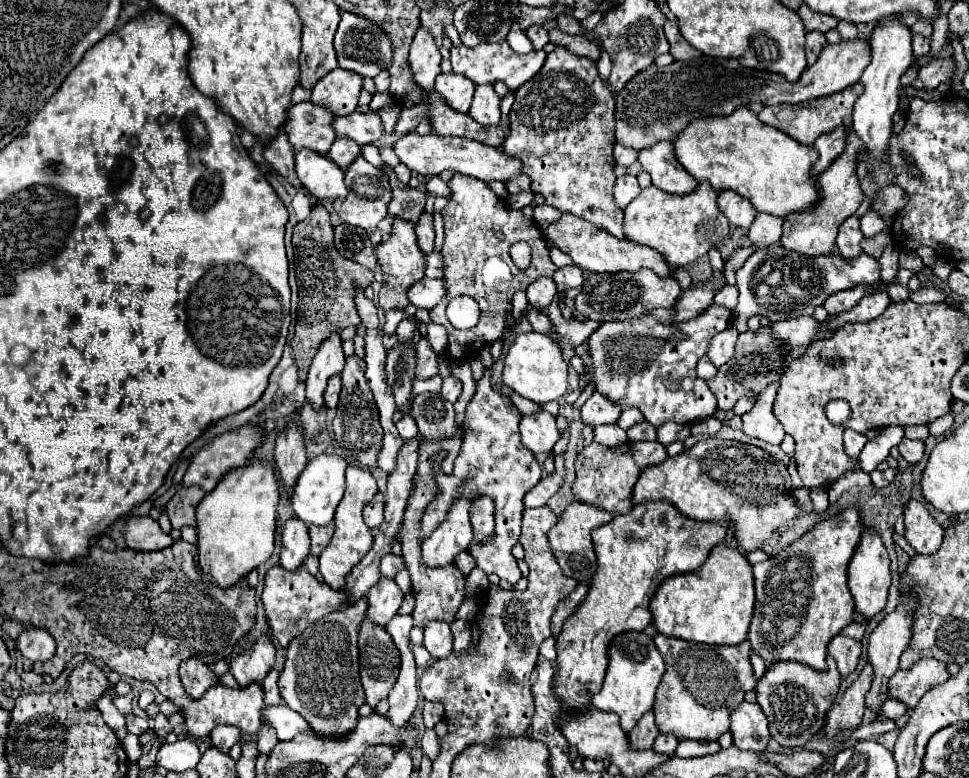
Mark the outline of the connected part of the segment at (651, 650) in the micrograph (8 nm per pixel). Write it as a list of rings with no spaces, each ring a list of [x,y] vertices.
[[[626,631],[616,635],[608,645],[608,669],[602,689],[592,695],[592,707],[600,711],[614,711],[620,717],[620,725],[626,733],[634,729],[638,719],[652,711],[658,683],[664,675],[664,661],[652,643],[652,637],[638,631]]]

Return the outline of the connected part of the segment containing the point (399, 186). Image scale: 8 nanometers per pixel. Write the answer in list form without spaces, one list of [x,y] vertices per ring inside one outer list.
[[[384,167],[390,185],[392,185],[392,201],[388,205],[388,211],[394,217],[406,219],[410,223],[418,223],[420,215],[424,213],[424,205],[426,205],[426,195],[420,189],[412,189],[410,185],[404,185],[392,167]]]

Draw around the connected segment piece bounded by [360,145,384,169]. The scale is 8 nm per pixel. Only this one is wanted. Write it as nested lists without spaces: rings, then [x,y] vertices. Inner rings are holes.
[[[362,145],[360,147],[360,155],[366,159],[366,161],[370,161],[374,167],[384,167],[384,161],[380,159],[380,155],[378,155],[378,149],[374,147],[374,145]]]

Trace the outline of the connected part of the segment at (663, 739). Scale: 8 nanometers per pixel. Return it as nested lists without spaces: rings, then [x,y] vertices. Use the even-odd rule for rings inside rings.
[[[658,735],[654,741],[654,751],[656,753],[664,753],[664,755],[672,755],[674,749],[678,745],[678,739],[672,739],[672,735]]]

